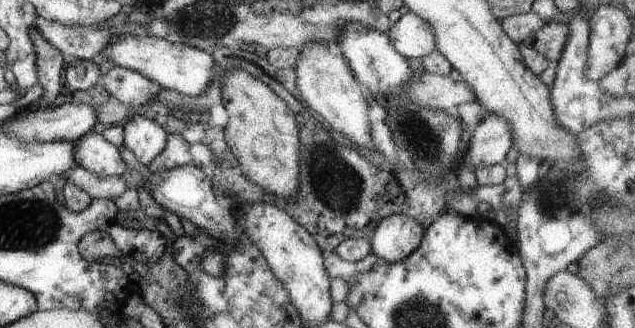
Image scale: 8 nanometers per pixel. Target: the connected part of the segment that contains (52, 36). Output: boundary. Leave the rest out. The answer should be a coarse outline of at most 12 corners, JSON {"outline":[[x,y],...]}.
{"outline":[[35,19],[48,43],[63,55],[92,60],[112,40],[146,34],[129,21],[100,29]]}

